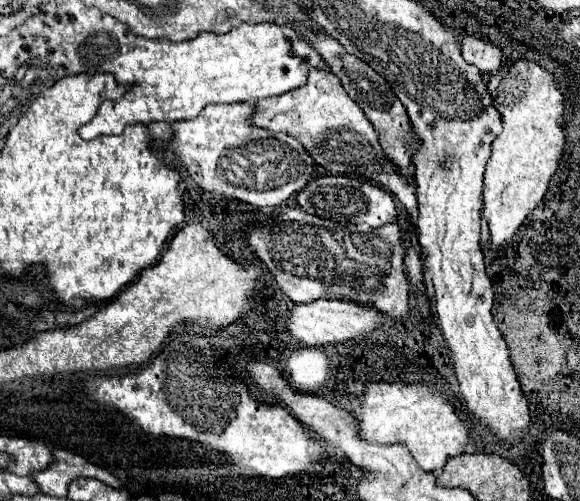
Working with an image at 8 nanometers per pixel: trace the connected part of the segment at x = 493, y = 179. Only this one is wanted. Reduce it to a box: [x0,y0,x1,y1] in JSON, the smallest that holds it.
[483,60,564,244]

